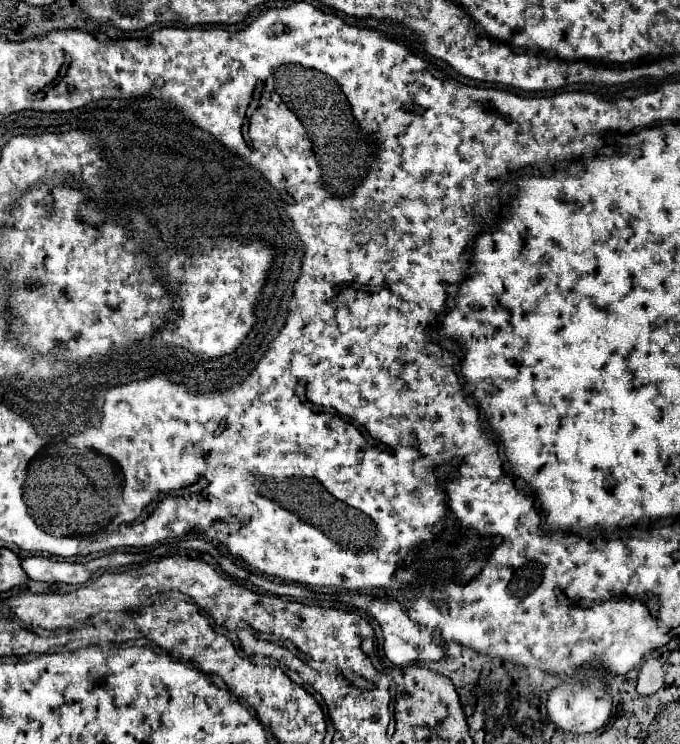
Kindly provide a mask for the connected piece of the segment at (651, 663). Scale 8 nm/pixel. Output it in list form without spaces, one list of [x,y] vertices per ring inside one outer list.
[[[652,656],[650,660],[644,660],[644,664],[640,668],[636,690],[638,690],[638,694],[648,696],[648,694],[658,692],[662,686],[664,686],[664,668],[662,668],[662,662],[658,662],[658,658]]]

